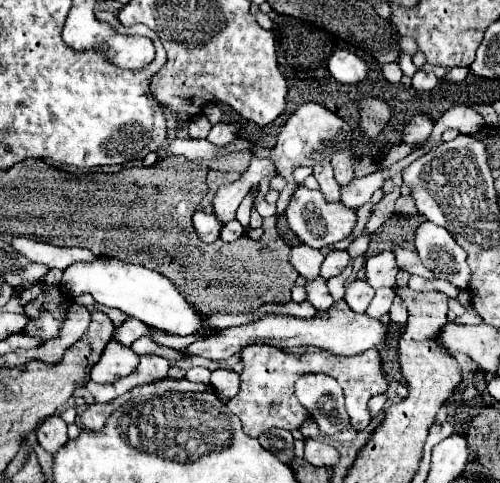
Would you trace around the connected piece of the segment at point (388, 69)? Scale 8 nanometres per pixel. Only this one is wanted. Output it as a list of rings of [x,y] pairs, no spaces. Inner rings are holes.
[[[397,63],[383,65],[383,67],[381,67],[381,71],[383,71],[385,79],[389,79],[389,81],[393,81],[393,83],[399,83],[399,81],[401,81],[401,77],[403,77],[403,71],[399,69],[399,65],[397,65]]]

